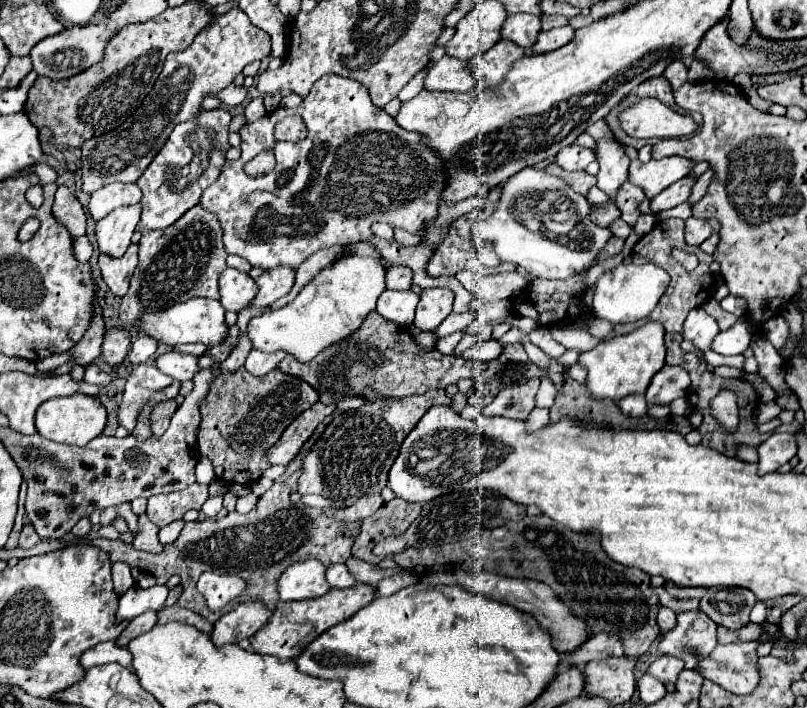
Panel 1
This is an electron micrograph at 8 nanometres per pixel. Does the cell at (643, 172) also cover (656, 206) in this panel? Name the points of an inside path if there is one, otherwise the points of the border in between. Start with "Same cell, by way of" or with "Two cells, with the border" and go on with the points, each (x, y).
Two cells, with the border (649, 201), (661, 193), (663, 189), (669, 187), (669, 185), (673, 185), (679, 179), (688, 176)

